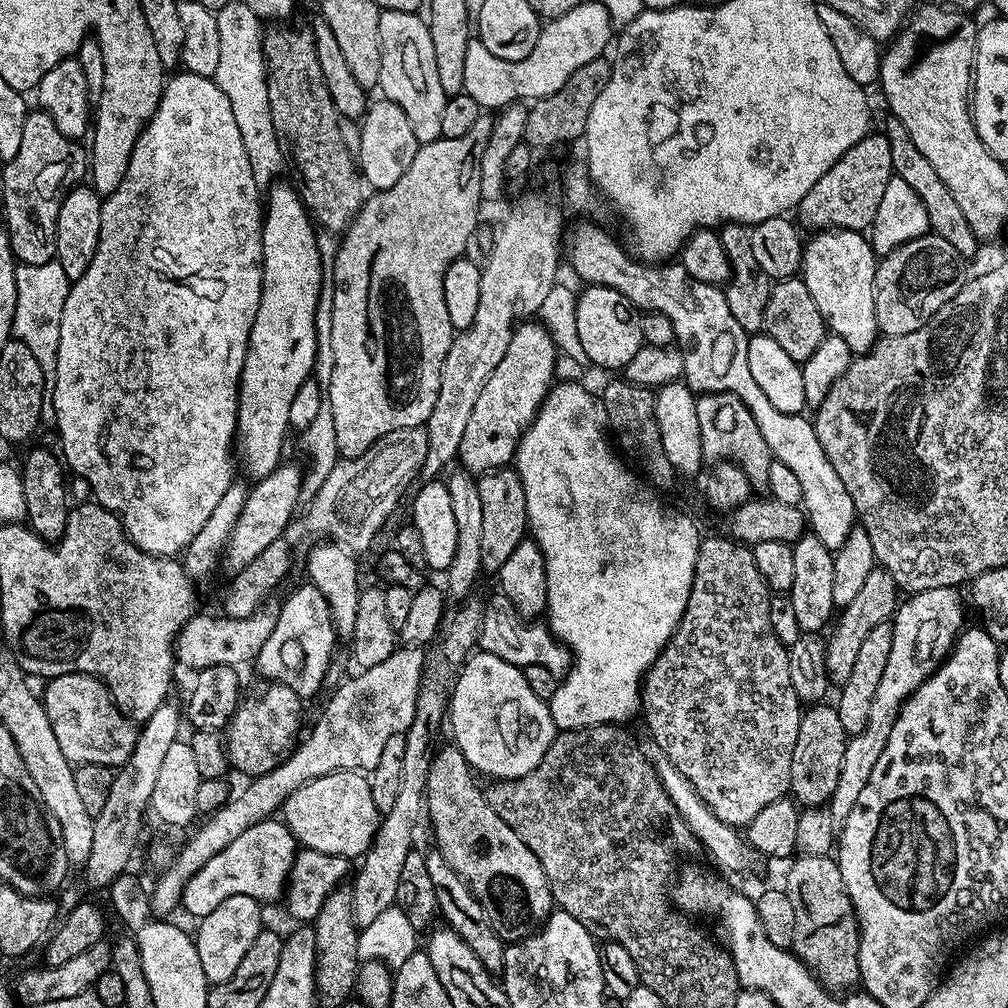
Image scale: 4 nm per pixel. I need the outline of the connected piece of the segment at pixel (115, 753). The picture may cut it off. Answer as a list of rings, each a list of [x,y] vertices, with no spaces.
[[[71,672],[51,677],[42,691],[42,703],[46,718],[50,718],[50,730],[58,738],[58,747],[73,766],[101,764],[118,770],[128,761],[136,745],[138,728],[112,701],[104,681],[96,676]]]

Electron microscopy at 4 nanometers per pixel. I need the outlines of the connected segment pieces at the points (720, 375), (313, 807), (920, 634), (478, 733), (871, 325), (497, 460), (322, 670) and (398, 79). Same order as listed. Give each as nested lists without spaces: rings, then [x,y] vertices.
[[[580,224],[572,233],[567,233],[562,244],[562,252],[566,257],[566,264],[572,267],[572,272],[578,279],[584,280],[585,285],[597,284],[606,286],[610,290],[618,290],[626,299],[635,306],[641,313],[661,312],[670,318],[674,326],[676,335],[675,346],[682,352],[682,362],[684,371],[682,375],[683,383],[692,389],[693,393],[703,394],[708,392],[729,392],[736,395],[749,408],[754,420],[758,424],[758,429],[762,432],[766,445],[772,451],[775,460],[782,462],[782,466],[790,466],[794,470],[799,484],[802,485],[803,511],[806,513],[807,523],[810,525],[811,535],[822,542],[822,546],[830,549],[837,549],[846,542],[850,530],[857,523],[854,502],[850,494],[846,494],[846,486],[842,486],[842,478],[838,478],[834,466],[830,466],[830,458],[826,458],[826,452],[822,450],[822,444],[818,442],[816,430],[811,419],[807,420],[804,414],[786,414],[778,410],[770,403],[770,398],[762,394],[758,387],[758,382],[754,382],[754,374],[750,374],[748,365],[748,341],[749,333],[738,326],[734,314],[730,314],[730,302],[724,297],[723,291],[717,285],[707,284],[693,280],[679,262],[664,262],[659,266],[655,264],[645,264],[644,261],[636,259],[635,256],[620,249],[618,241],[607,236],[602,229],[594,224]]]
[[[335,772],[290,794],[282,809],[282,819],[294,834],[297,845],[309,852],[360,858],[372,847],[372,841],[380,829],[382,814],[378,806],[374,806],[370,782],[365,773]]]
[[[932,587],[905,597],[893,613],[890,655],[875,690],[875,700],[870,702],[867,726],[849,737],[838,783],[826,806],[834,829],[843,827],[850,810],[858,802],[859,794],[862,794],[879,755],[885,749],[899,708],[941,666],[952,651],[966,622],[963,607],[965,608],[964,598],[957,587]]]
[[[482,651],[469,655],[455,677],[450,689],[450,724],[451,720],[451,739],[456,747],[462,750],[468,765],[477,773],[492,776],[488,778],[493,781],[517,780],[530,774],[530,770],[534,770],[534,766],[542,762],[550,742],[558,731],[547,703],[538,698],[538,694],[531,692],[523,671],[510,662],[502,662],[502,658],[494,654]]]
[[[845,228],[820,230],[813,236],[816,237],[804,244],[804,260],[799,271],[799,275],[806,282],[806,290],[810,290],[818,310],[822,310],[822,318],[831,335],[842,338],[842,342],[850,346],[853,354],[872,351],[877,347],[881,330],[874,310],[874,278],[878,257],[872,248],[871,239],[864,232],[851,232]]]
[[[517,324],[516,332],[510,338],[510,346],[506,349],[506,358],[502,358],[494,374],[486,378],[486,386],[482,386],[478,402],[474,402],[470,422],[466,422],[458,460],[464,463],[461,465],[467,471],[483,474],[513,463],[518,442],[524,437],[524,431],[532,425],[540,403],[548,396],[548,390],[554,383],[557,355],[557,346],[543,324]]]
[[[304,582],[301,588],[296,588],[288,597],[284,600],[284,605],[279,605],[278,611],[276,613],[276,621],[274,622],[274,630],[270,634],[270,638],[266,638],[266,646],[262,646],[262,650],[256,655],[254,661],[254,668],[257,668],[262,675],[265,676],[265,681],[275,682],[278,684],[285,684],[290,686],[290,690],[294,690],[301,698],[308,698],[312,696],[320,687],[324,684],[324,675],[328,672],[328,663],[332,660],[332,647],[338,643],[338,637],[336,634],[336,628],[332,625],[332,615],[330,614],[330,606],[326,602],[326,598],[322,598],[322,590],[318,590],[311,582]]]
[[[393,8],[381,11],[378,22],[378,38],[382,50],[382,74],[378,85],[383,99],[402,106],[406,118],[410,118],[410,126],[414,129],[414,138],[419,144],[429,144],[442,136],[442,110],[448,97],[442,90],[442,82],[438,82],[438,66],[434,62],[434,42],[430,42],[430,30],[427,23],[415,12],[399,12]]]

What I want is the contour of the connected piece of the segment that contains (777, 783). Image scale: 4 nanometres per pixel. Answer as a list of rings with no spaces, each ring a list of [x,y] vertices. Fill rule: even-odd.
[[[712,536],[701,539],[698,550],[698,562],[694,562],[694,582],[690,586],[690,598],[686,602],[686,610],[682,614],[680,624],[674,630],[670,642],[658,654],[656,661],[650,666],[650,670],[644,675],[642,685],[642,717],[648,723],[648,732],[652,735],[655,747],[663,752],[670,762],[680,771],[694,786],[710,806],[710,810],[722,822],[730,827],[740,830],[754,820],[755,815],[770,802],[778,802],[785,799],[790,792],[790,758],[794,754],[794,742],[798,742],[798,726],[802,711],[801,700],[794,692],[790,682],[788,648],[774,634],[774,626],[770,626],[770,602],[768,601],[770,590],[758,574],[758,566],[754,566],[754,554],[751,547],[741,544],[731,538],[723,540],[720,536]]]

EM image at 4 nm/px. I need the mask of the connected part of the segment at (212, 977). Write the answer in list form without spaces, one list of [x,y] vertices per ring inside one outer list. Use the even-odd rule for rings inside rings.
[[[235,896],[226,898],[226,902],[222,902],[215,910],[210,910],[210,914],[199,917],[200,929],[194,932],[194,939],[202,971],[209,985],[226,982],[226,978],[230,978],[234,970],[238,970],[238,962],[246,958],[246,950],[250,950],[254,938],[258,938],[262,931],[260,908],[262,904],[259,900]]]

